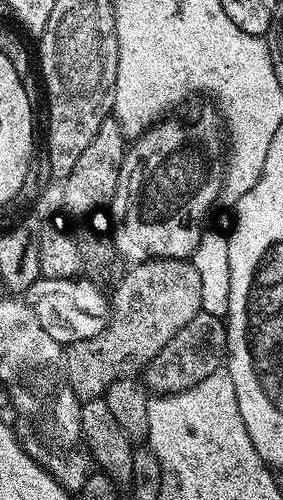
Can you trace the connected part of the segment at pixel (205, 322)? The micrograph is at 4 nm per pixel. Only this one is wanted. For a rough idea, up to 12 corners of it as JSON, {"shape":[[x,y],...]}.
{"shape":[[200,312],[143,369],[150,393],[191,390],[229,355],[226,321]]}

